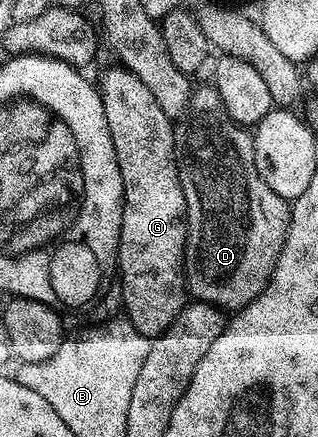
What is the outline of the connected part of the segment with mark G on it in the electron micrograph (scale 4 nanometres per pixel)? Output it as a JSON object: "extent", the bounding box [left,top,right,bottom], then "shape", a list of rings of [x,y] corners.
{"extent":[99,66,187,338],"shape":[[[120,66],[112,67],[102,74],[99,91],[103,102],[103,114],[107,114],[107,130],[111,130],[111,142],[115,146],[115,158],[119,162],[119,174],[123,178],[123,194],[125,195],[125,204],[121,207],[116,275],[119,280],[121,276],[121,300],[125,303],[126,312],[124,312],[124,315],[129,323],[135,326],[135,330],[139,334],[152,338],[163,335],[171,326],[171,322],[175,322],[175,318],[187,303],[187,289],[185,287],[185,199],[183,198],[183,186],[179,182],[179,170],[173,153],[174,121],[167,114],[163,114],[163,109],[159,107],[159,102],[155,102],[151,90],[147,90],[147,86],[143,86],[143,82],[139,82],[139,78],[135,78],[135,74],[131,74],[127,69]]]}

